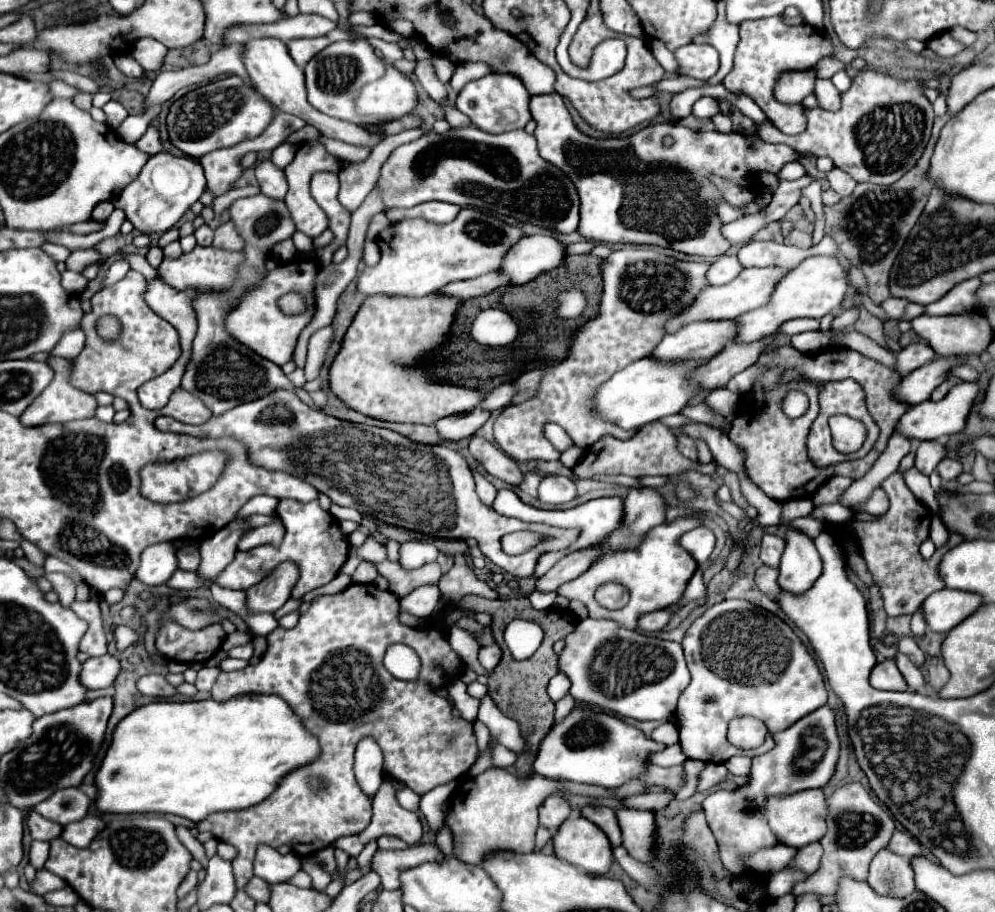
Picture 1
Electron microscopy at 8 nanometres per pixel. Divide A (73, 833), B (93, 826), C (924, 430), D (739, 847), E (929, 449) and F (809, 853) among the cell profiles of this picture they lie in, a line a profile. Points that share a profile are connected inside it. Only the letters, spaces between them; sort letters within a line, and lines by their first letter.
A B
C
D
E
F

